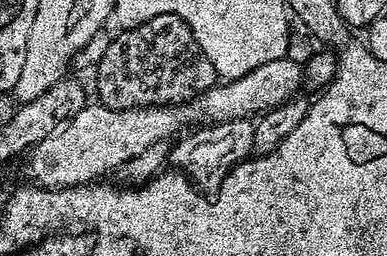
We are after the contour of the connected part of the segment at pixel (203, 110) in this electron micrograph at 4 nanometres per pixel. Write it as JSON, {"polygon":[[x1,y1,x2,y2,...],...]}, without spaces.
{"polygon":[[291,58,269,61,267,65,245,73,245,77,240,79,216,82,214,87,195,98,174,105,118,111,98,101,88,102,81,113,77,113,77,117,65,121,61,129,53,129,45,141,30,148,26,156,27,175,31,178,28,180,41,187,82,187,102,180,110,171,118,172,124,163,137,157,137,153,149,149,149,145,170,140,170,135,176,136,182,132,186,123,201,125,258,117,270,107,291,99,302,88,303,69,300,60]]}

